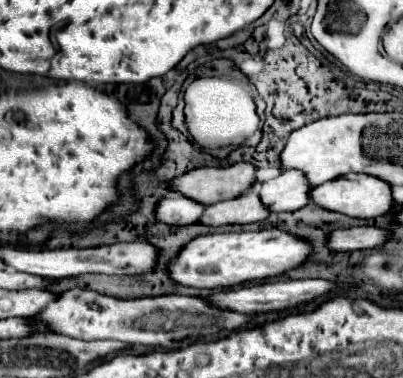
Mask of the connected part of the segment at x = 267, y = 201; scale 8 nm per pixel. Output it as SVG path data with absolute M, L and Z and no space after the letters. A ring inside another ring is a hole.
M286 170L278 178L262 182L260 202L268 212L294 212L310 202L310 186L296 170Z

